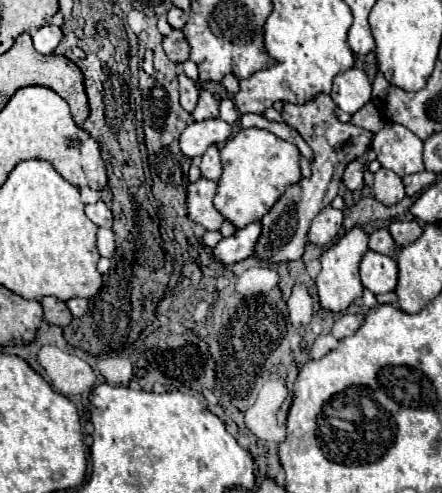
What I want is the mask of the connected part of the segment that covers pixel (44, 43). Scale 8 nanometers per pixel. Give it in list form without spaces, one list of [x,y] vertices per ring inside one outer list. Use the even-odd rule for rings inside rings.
[[[44,25],[40,29],[30,31],[30,35],[32,35],[36,51],[42,55],[50,55],[62,41],[62,31],[56,25]]]

